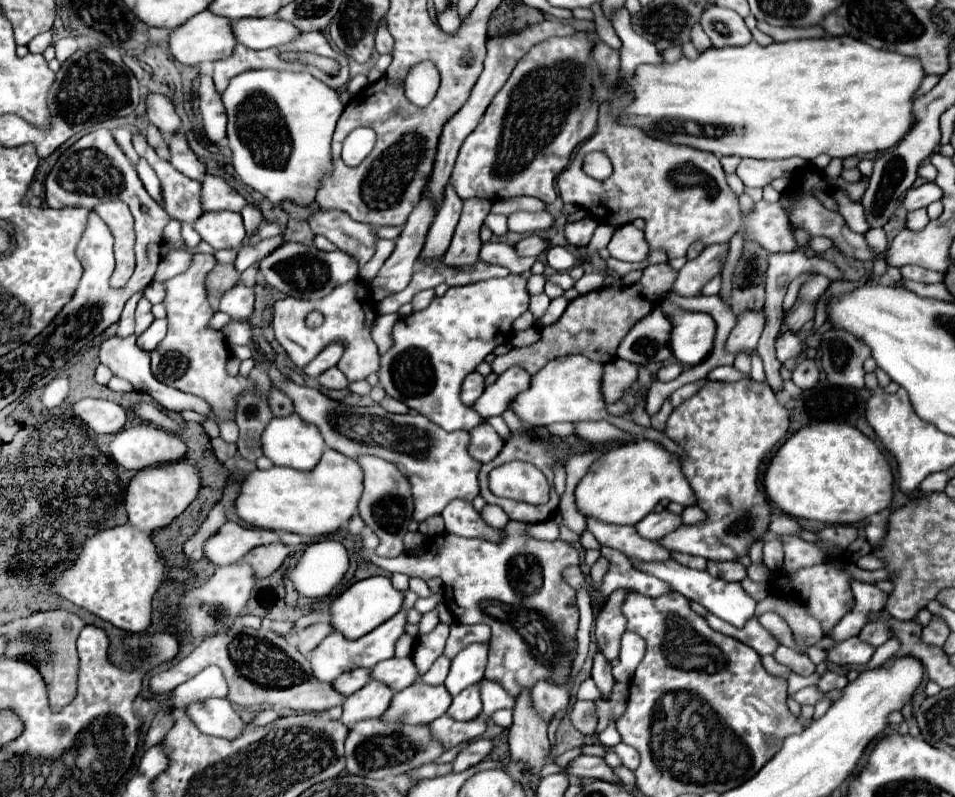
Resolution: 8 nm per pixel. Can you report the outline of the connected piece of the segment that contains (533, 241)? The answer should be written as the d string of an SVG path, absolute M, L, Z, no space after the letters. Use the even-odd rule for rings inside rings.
M530 235L530 237L522 239L522 241L516 245L516 251L518 251L518 255L522 255L522 257L538 257L540 253L546 251L546 241L540 239L538 235Z

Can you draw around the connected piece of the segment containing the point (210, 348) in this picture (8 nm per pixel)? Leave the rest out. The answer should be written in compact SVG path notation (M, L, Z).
M196 253L190 271L186 271L186 275L176 275L170 279L170 283L166 283L164 305L168 311L166 319L170 327L164 341L152 351L152 373L164 385L206 399L212 407L212 413L220 421L228 421L236 417L236 399L242 393L258 393L258 387L242 375L228 375L226 361L230 351L226 337L222 331L210 327L214 311L206 299L206 275L214 269L214 265L214 255Z

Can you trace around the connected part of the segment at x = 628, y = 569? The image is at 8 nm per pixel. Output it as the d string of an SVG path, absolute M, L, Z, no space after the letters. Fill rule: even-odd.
M601 546L600 552L606 559L610 559L610 569L604 575L600 591L600 597L604 597L604 601L616 589L635 590L643 595L650 593L650 597L659 597L672 591L667 583L634 569L624 553L606 546Z

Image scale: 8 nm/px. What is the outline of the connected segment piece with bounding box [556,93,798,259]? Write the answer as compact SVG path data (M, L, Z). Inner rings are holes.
M624 93L618 99L604 103L600 107L598 131L576 149L576 157L556 179L556 187L558 187L560 199L564 203L578 205L578 207L586 209L598 223L608 223L612 227L622 227L634 219L644 219L644 223L646 223L644 235L646 235L648 245L652 245L652 249L664 249L668 253L668 259L684 257L686 249L696 241L702 241L704 245L728 243L736 233L742 233L742 237L746 241L754 241L754 243L762 245L766 251L794 251L794 249L798 249L794 243L792 231L788 227L790 221L788 221L786 211L780 205L780 201L768 203L762 199L762 201L754 203L750 213L744 213L740 209L738 197L728 187L726 173L722 171L720 159L714 153L706 153L706 151L698 151L698 149L690 149L690 147L682 147L682 145L672 145L672 143L662 143L662 141L656 141L656 139L642 135L642 131L638 131L636 127L618 125L616 119L620 115L620 109L626 103L630 103L630 99L632 99L632 95ZM590 151L604 151L610 157L614 171L608 179L598 181L598 179L588 177L582 171L582 159Z

